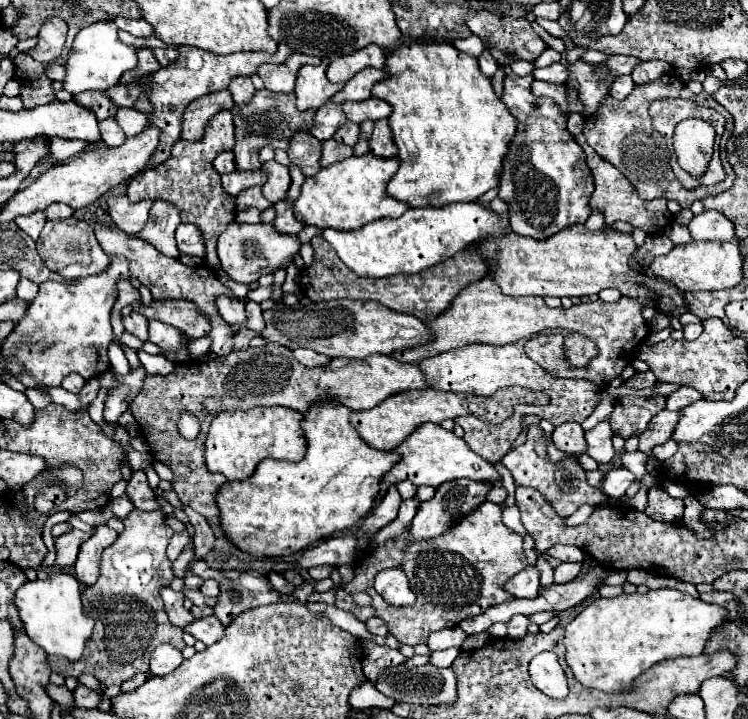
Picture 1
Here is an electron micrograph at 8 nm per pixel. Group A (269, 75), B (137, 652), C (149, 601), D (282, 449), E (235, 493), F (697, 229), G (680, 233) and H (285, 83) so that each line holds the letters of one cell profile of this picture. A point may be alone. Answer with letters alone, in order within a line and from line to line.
A H
B C
D
E
F
G

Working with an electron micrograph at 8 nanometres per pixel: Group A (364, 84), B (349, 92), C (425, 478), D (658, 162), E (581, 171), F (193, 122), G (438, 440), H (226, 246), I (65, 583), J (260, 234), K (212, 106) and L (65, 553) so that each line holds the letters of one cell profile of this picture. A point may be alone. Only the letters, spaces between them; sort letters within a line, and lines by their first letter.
A B
C G
D
E
F K
H J
I
L

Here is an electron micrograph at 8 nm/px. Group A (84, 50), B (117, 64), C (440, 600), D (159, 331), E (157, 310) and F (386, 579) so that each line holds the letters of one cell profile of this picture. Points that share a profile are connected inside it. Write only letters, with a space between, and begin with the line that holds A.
A B
C
D
E
F

